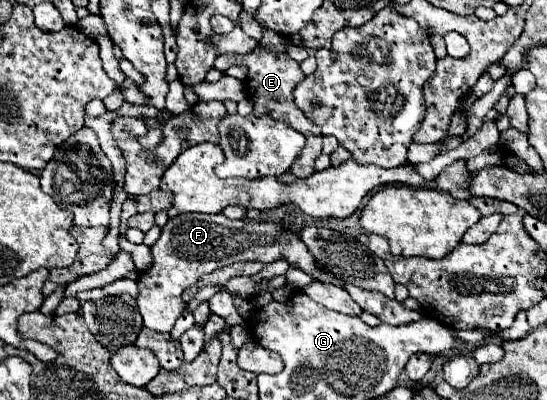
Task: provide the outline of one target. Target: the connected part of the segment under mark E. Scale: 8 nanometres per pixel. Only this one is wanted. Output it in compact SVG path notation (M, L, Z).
M257 46L251 54L245 54L245 56L221 54L221 56L215 60L215 68L221 70L221 72L227 70L229 66L233 66L233 64L245 64L245 66L249 68L249 76L247 76L247 80L245 80L245 86L247 86L249 96L255 100L255 110L253 110L253 114L267 114L267 112L269 112L275 120L285 120L285 122L289 122L297 132L305 134L305 138L307 138L305 148L303 148L303 152L299 154L299 158L293 162L291 172L293 172L297 178L307 178L311 172L315 172L313 160L321 154L321 148L323 148L321 138L323 138L323 134L321 134L319 126L315 126L315 124L295 106L295 102L293 102L293 88L295 88L295 86L303 80L303 76L305 76L305 74L301 72L299 64L297 64L287 52L275 54L275 52L263 50L261 46Z

